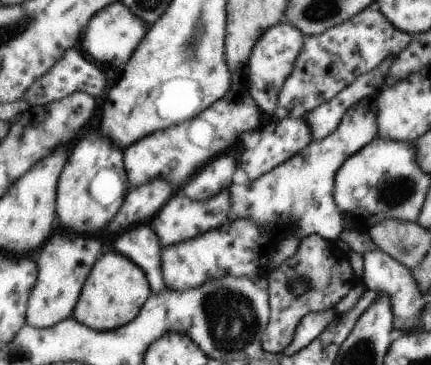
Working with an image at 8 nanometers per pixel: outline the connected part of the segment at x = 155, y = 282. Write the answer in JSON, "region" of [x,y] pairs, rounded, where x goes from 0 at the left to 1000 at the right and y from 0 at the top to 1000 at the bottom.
{"region":[[[346,614],[343,619],[292,625],[292,636],[283,630],[283,641],[265,658],[260,674],[265,674],[262,688],[320,718],[320,732],[336,745],[346,789],[357,805],[385,789],[371,751],[374,668],[367,674],[364,641]]]}

